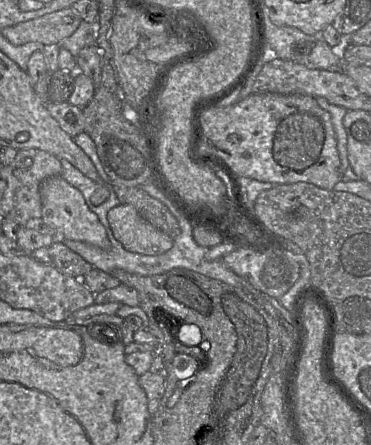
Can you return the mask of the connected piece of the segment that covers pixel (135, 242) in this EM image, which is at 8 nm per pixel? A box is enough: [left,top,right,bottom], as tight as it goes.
[107,204,174,255]

